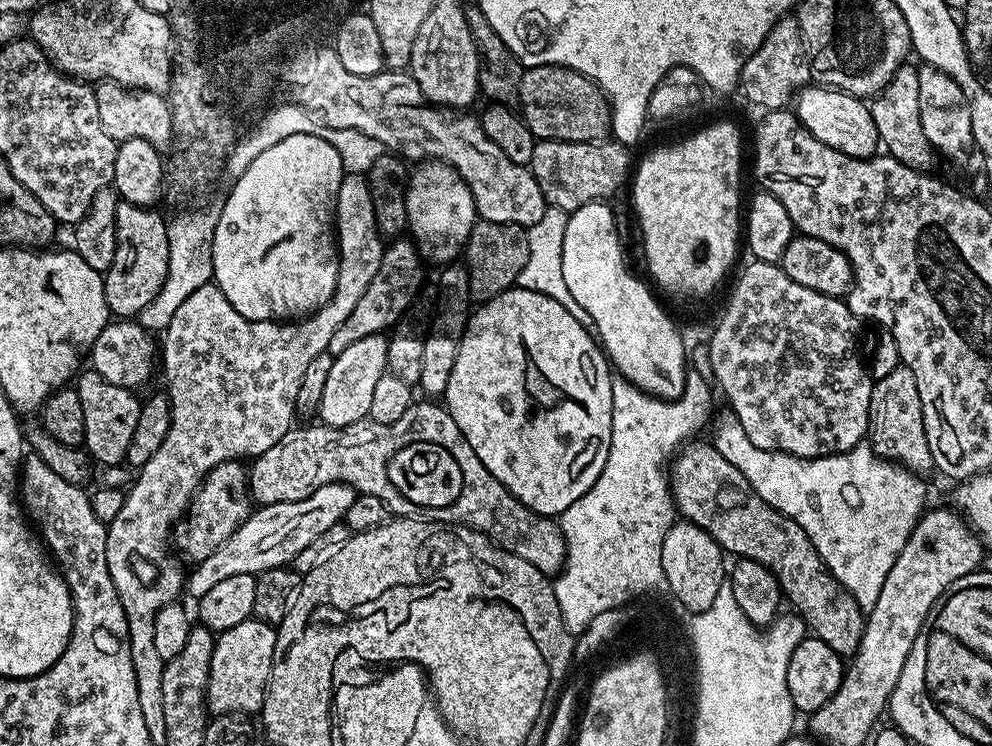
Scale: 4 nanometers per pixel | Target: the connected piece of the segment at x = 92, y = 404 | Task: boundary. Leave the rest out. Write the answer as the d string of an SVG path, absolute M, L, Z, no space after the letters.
M95 370L87 371L81 371L74 380L78 398L82 398L82 414L86 421L83 447L95 463L97 460L97 465L123 465L130 450L130 438L134 438L141 401L136 400L137 393L133 389L114 386L114 382L106 382L106 378Z

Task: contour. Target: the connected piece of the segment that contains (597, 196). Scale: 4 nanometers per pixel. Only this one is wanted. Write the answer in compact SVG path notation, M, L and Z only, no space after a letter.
M615 138L597 143L537 140L531 170L545 201L553 208L572 213L587 204L607 201L620 187L627 185L634 168L629 145Z

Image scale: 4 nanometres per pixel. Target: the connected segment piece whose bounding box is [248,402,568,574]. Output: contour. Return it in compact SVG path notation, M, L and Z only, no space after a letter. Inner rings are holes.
M414 402L392 423L380 423L374 419L359 420L344 427L293 426L269 450L255 457L249 465L248 488L253 501L260 506L277 504L278 502L296 502L308 498L314 490L324 485L346 484L355 489L359 495L376 497L382 501L385 509L391 509L392 500L388 496L399 496L401 491L390 481L389 458L402 449L400 444L388 444L388 440L372 440L372 428L396 428L399 422L406 438L418 438L420 442L430 442L450 450L454 458L458 458L458 466L462 466L462 494L455 504L448 508L431 508L418 506L408 515L409 520L438 520L450 524L467 524L486 536L492 537L495 543L505 548L518 558L526 558L526 562L534 565L539 572L545 574L559 573L564 567L564 559L568 557L564 535L560 533L560 525L555 519L539 516L531 512L482 462L478 462L478 454L470 450L470 442L458 430L454 418L447 407L440 402ZM368 468L372 468L372 476L368 476Z

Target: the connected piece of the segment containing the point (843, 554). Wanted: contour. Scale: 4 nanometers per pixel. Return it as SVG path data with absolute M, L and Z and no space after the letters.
M728 410L716 428L714 443L718 454L730 462L730 466L738 466L750 482L750 486L774 510L794 518L802 530L810 538L810 542L824 559L824 565L838 578L838 582L851 594L862 609L870 609L878 602L878 594L882 590L882 582L886 582L886 574L894 566L902 546L916 530L916 524L926 511L924 499L928 496L928 488L921 477L902 467L884 460L867 442L853 446L849 452L839 452L833 456L819 456L813 460L803 460L785 452L762 450L746 438L746 430L742 430L742 422Z

